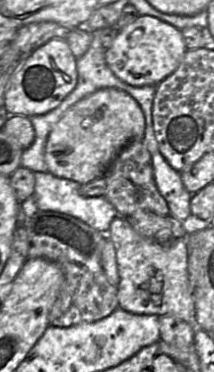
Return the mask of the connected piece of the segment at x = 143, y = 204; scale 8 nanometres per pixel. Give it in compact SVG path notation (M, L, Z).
M134 140L125 146L112 161L103 178L106 183L104 197L119 216L127 217L137 210L150 211L158 216L169 215L167 203L154 182L151 155L142 140Z

